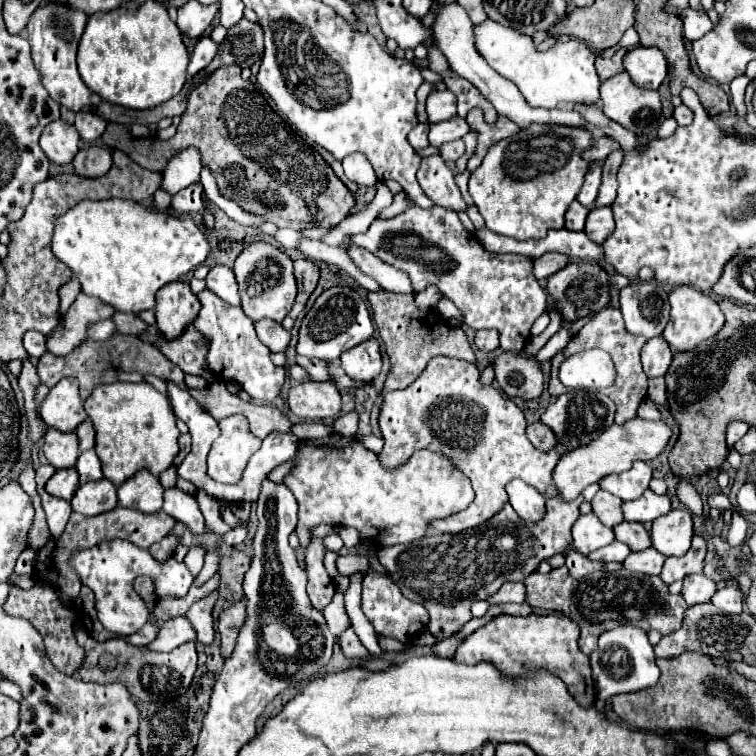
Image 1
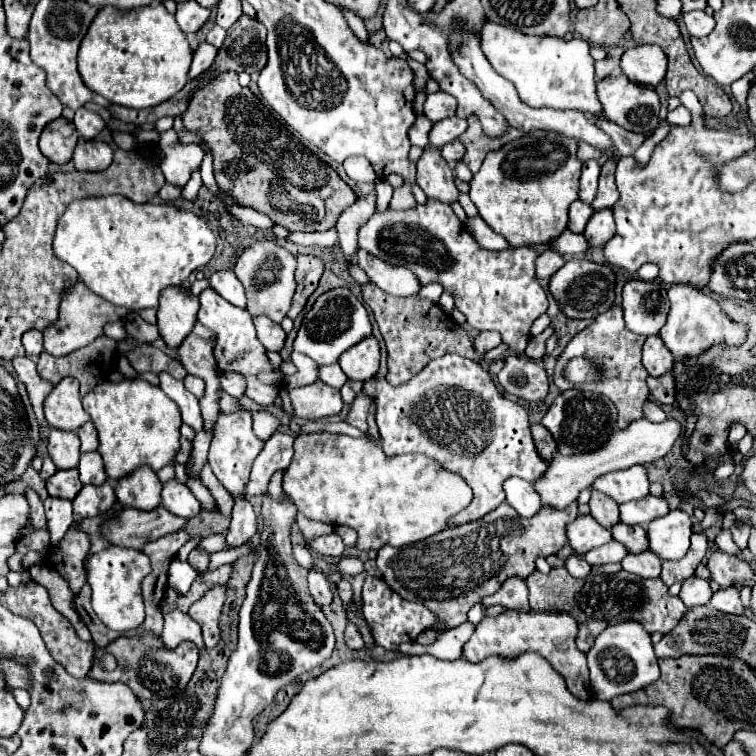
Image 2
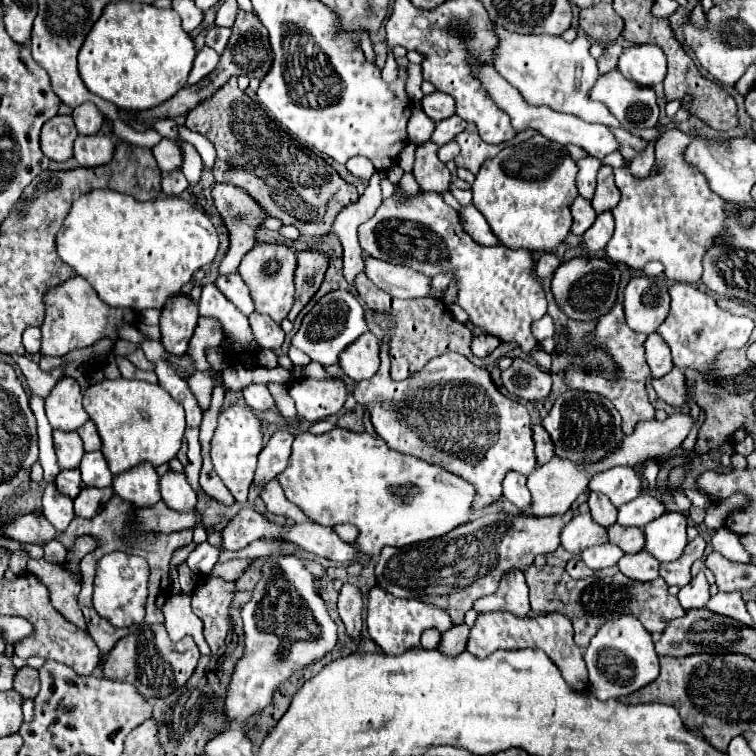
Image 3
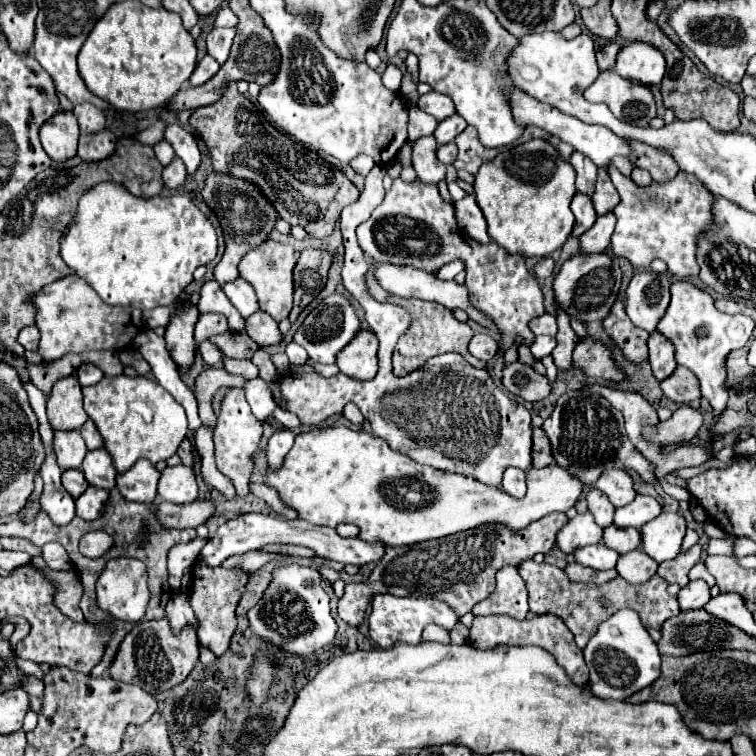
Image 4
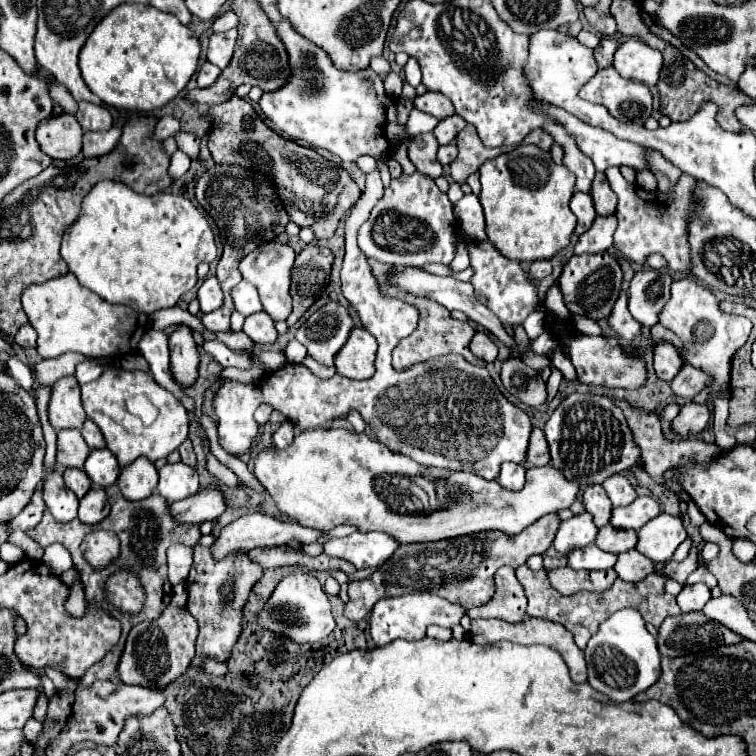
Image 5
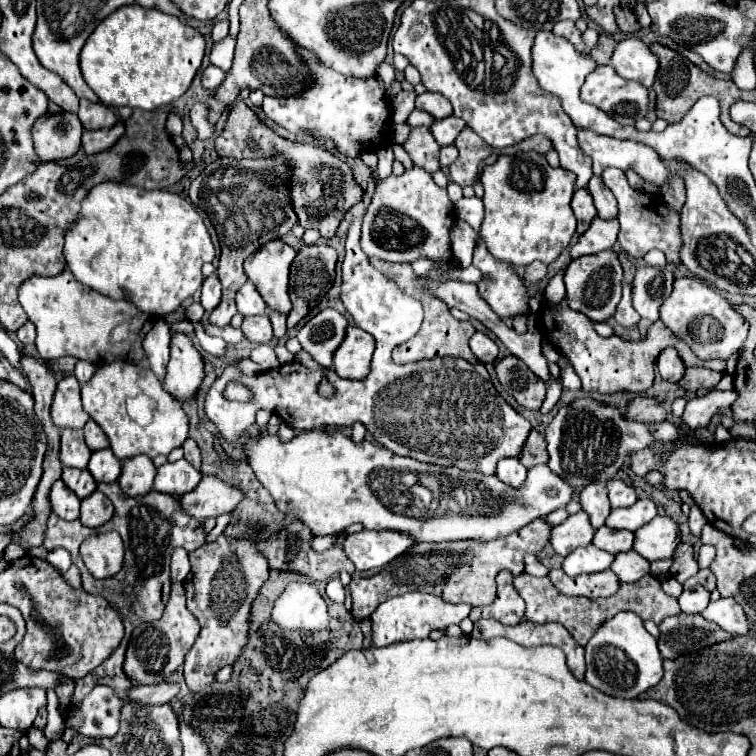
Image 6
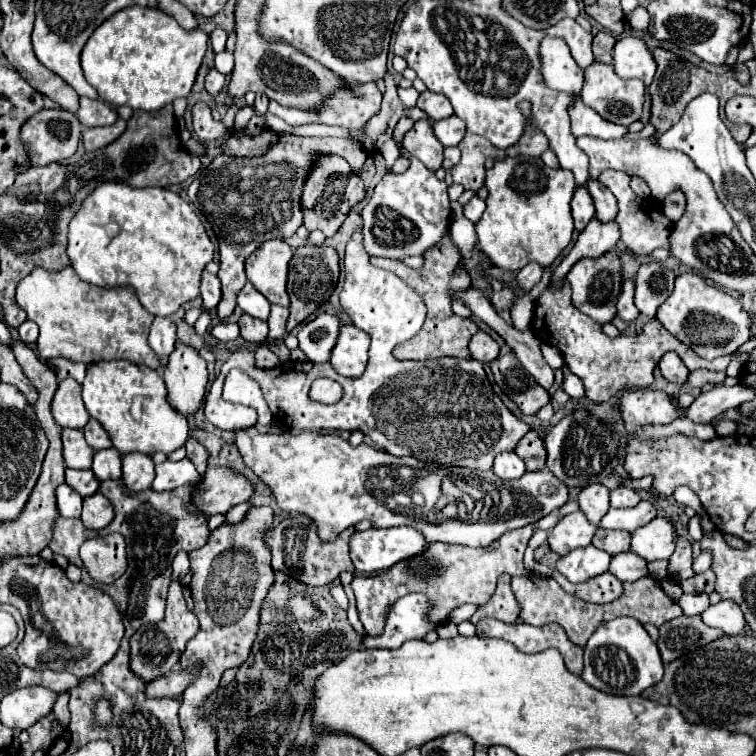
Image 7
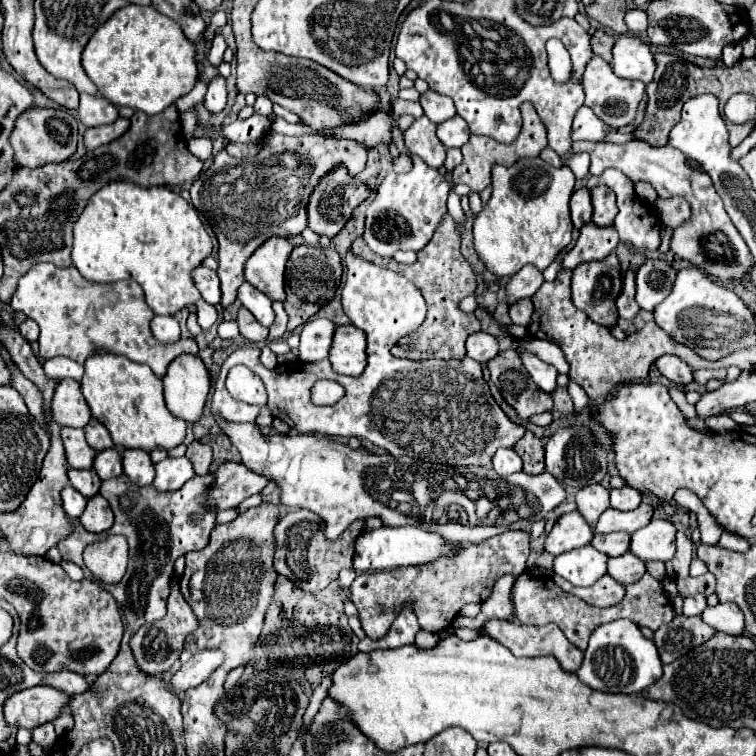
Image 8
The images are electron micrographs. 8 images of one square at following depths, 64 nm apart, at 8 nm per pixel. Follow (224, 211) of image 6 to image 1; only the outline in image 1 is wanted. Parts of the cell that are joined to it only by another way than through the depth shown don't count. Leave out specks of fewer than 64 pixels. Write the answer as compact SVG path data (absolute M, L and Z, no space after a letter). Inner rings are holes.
M188 324L184 328L184 332L174 340L168 340L168 338L160 336L160 340L154 346L170 362L180 366L182 372L200 374L208 382L214 380L212 372L206 368L206 362L204 362L204 354L208 352L208 342L204 342L204 338L200 338L200 334L196 334L196 328L192 324Z

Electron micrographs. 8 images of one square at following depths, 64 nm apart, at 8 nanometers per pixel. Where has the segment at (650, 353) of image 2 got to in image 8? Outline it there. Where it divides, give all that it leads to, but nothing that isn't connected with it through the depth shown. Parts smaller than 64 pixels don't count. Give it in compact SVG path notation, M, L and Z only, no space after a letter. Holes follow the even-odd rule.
M670 354L662 356L660 360L656 360L656 366L660 374L666 376L676 386L686 386L688 382L692 382L692 368L676 356L670 356Z

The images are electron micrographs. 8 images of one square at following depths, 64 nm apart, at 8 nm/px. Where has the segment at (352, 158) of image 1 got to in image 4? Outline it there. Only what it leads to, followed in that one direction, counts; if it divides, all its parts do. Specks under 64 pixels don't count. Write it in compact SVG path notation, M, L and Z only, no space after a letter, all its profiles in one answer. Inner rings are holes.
M356 156L356 158L350 162L350 166L352 166L354 172L366 176L366 174L374 168L374 162L372 162L372 158L368 158L368 156Z

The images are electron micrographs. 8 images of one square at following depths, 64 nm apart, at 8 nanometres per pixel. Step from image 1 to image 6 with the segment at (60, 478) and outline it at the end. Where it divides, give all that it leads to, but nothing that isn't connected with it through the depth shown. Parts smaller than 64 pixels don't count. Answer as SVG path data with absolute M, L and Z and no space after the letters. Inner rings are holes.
M64 468L62 480L64 480L64 484L66 484L80 500L86 498L86 496L90 496L90 494L96 490L96 482L94 482L92 474L88 474L88 470Z

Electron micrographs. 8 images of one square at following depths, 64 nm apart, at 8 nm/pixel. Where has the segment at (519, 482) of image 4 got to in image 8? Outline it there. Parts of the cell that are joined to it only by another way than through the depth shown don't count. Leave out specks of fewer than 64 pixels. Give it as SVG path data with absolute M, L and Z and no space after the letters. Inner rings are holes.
M504 448L494 454L492 466L500 476L510 476L510 474L522 470L522 458L512 448Z

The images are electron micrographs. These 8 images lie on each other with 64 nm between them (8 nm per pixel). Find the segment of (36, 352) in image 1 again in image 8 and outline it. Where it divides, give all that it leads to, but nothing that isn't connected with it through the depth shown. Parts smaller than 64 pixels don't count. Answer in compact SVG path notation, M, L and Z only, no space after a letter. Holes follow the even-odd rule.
M24 320L20 326L18 326L20 334L24 334L24 338L28 342L36 342L38 340L38 326L34 320Z

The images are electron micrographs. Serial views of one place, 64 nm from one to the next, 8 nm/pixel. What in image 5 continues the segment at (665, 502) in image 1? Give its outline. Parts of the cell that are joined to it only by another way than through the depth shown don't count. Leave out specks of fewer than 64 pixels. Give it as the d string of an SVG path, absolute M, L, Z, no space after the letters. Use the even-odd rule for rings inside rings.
M638 496L630 506L614 508L610 524L614 528L632 528L640 530L648 520L660 514L660 506L652 496Z

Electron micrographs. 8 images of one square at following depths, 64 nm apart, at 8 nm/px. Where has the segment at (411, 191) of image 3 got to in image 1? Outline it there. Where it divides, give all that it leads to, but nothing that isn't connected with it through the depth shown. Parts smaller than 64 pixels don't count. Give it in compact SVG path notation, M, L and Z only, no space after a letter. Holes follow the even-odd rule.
M400 192L400 194L396 194L396 196L394 196L394 202L392 202L388 208L384 208L384 210L378 214L378 218L382 218L382 220L386 220L386 218L392 218L392 216L396 216L396 214L404 212L406 208L408 208L406 194L404 194L404 192Z

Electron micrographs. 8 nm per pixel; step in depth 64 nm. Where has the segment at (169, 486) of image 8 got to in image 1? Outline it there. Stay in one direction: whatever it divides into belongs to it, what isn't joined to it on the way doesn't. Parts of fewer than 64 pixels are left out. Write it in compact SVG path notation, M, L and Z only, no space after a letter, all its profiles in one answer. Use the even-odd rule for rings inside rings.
M174 486L170 490L164 490L164 512L176 522L182 522L194 536L206 534L204 516L198 508L196 498L182 492L180 488Z

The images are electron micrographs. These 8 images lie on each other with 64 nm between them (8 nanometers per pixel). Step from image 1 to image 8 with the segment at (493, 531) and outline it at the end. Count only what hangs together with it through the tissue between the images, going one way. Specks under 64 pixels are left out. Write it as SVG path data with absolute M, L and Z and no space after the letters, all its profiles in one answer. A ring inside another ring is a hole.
M506 530L480 546L464 546L456 554L444 554L436 562L424 566L402 566L396 570L386 570L380 574L360 574L352 582L352 602L358 608L362 628L368 638L376 640L388 632L392 618L400 612L402 602L412 600L416 606L416 616L422 630L442 632L458 616L460 608L468 602L482 604L494 588L494 582L504 576L520 576L526 572L528 558L528 538L526 530Z

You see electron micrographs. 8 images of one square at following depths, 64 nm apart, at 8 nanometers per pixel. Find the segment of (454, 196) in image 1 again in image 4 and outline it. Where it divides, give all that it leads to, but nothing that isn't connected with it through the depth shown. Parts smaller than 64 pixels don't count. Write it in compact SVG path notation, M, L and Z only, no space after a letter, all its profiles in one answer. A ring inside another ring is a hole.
M434 136L420 138L412 144L412 166L416 176L424 184L438 184L446 180L446 166L436 158L438 144Z

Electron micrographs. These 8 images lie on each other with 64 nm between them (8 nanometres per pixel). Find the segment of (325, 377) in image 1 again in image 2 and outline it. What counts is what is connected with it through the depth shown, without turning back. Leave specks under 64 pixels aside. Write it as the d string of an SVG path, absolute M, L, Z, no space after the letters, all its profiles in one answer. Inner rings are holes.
M292 352L292 362L296 364L298 372L294 376L284 378L284 386L288 390L300 388L300 386L306 386L306 384L312 384L318 380L318 364L312 358L298 354L298 352Z

